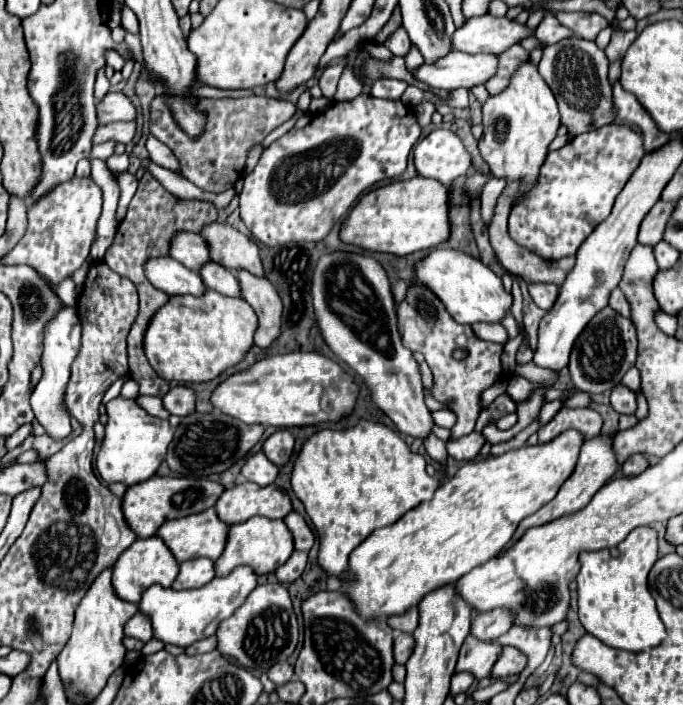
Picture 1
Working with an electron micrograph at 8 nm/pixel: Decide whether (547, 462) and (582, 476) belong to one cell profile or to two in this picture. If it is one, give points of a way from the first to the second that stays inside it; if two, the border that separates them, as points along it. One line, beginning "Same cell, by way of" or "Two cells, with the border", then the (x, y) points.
Two cells, with the border (513, 534), (525, 517), (532, 515), (557, 496), (563, 483), (566, 483), (573, 474), (579, 460), (581, 447), (586, 439)

